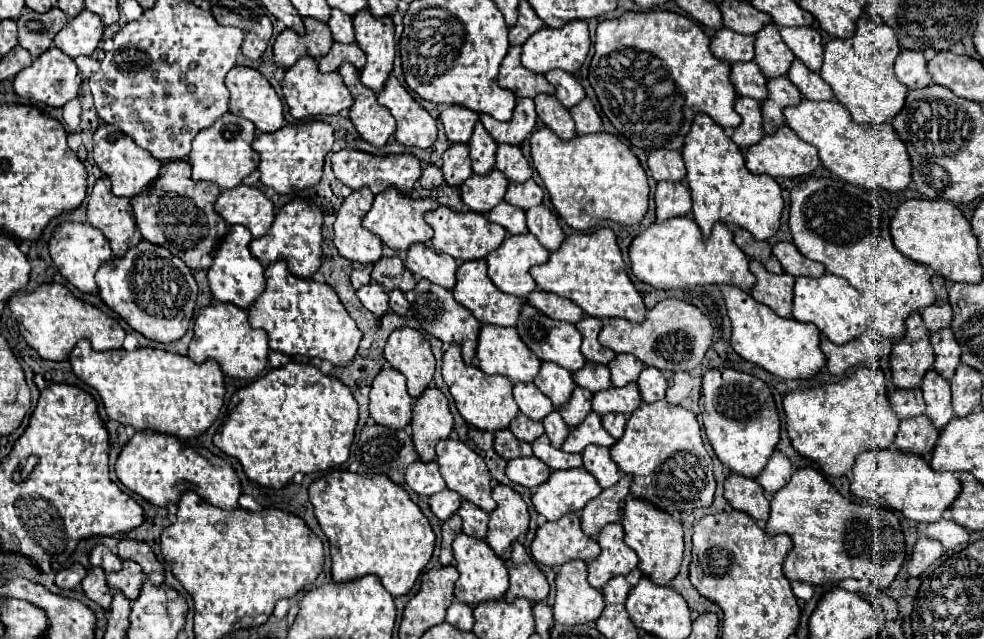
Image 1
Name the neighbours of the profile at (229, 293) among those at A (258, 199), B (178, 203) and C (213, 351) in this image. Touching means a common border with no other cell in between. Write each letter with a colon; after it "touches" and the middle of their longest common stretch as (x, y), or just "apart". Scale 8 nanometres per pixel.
A: touches (243, 226)
B: touches (217, 248)
C: touches (231, 303)

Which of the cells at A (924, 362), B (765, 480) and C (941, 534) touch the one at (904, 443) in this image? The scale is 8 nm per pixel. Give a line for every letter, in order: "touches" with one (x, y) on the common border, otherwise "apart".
A: apart
B: apart
C: apart

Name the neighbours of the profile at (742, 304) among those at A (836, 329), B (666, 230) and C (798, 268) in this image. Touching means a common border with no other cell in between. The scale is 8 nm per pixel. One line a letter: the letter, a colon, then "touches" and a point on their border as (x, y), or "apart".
A: touches (809, 323)
B: touches (736, 286)
C: apart

